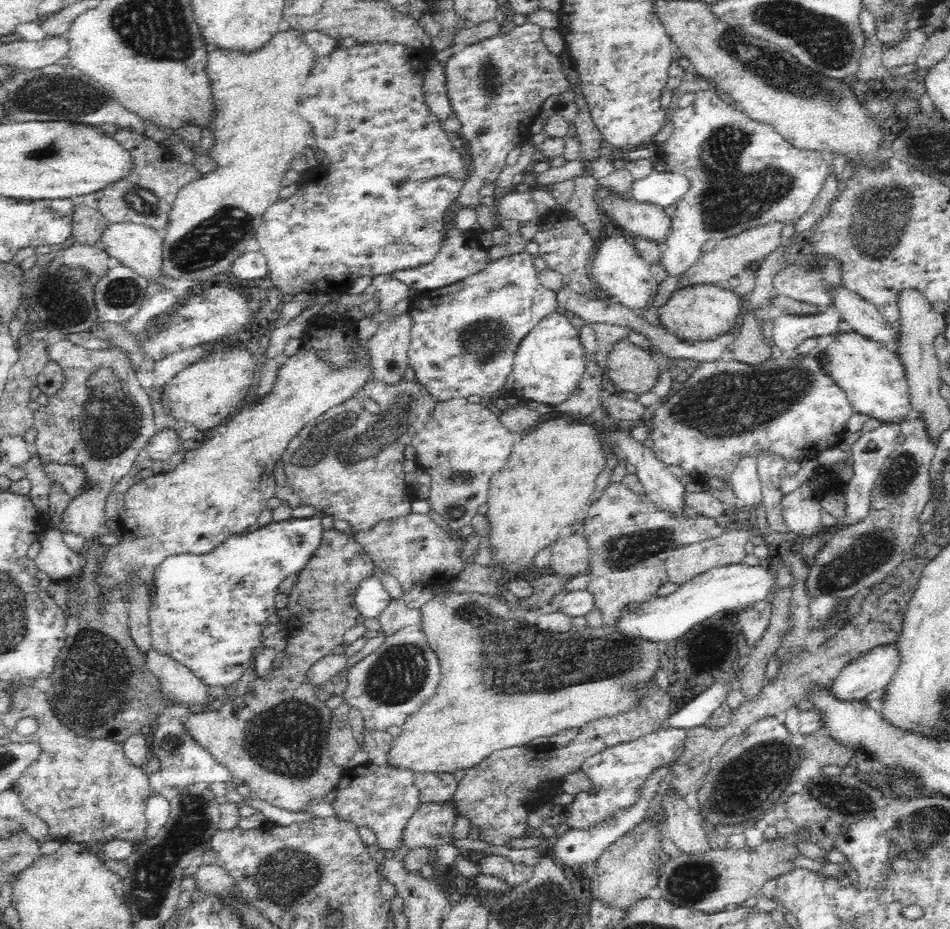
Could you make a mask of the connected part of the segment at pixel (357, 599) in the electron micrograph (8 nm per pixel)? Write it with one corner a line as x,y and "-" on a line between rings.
374,575
355,589
352,599
359,615
367,618
377,618
392,602
392,597
384,589
379,577

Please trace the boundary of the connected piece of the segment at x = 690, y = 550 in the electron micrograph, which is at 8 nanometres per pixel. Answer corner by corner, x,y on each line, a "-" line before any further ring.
734,528
716,538
677,546
665,560
668,578
681,585
716,566
738,564
746,555
744,542
746,536
740,532
740,528

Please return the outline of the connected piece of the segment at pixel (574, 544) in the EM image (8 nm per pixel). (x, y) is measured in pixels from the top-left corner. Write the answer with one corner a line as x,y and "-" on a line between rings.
581,530
572,532
570,536
560,537
551,545
549,565
553,574
576,578
589,567
589,544

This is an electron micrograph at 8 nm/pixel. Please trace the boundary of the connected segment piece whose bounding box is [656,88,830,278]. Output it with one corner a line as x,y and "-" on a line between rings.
713,88
696,91
695,99
686,108
674,106
670,122
672,134
658,144
662,151
658,150
656,160
664,161
666,172
684,174
692,181
688,193
676,202
672,234
666,240
660,262
670,278
684,274
698,260
700,248
708,239
718,241
773,220
784,224
796,223
809,209
830,172
822,152
794,147
776,132
774,125
754,120
736,105
726,104
724,96

